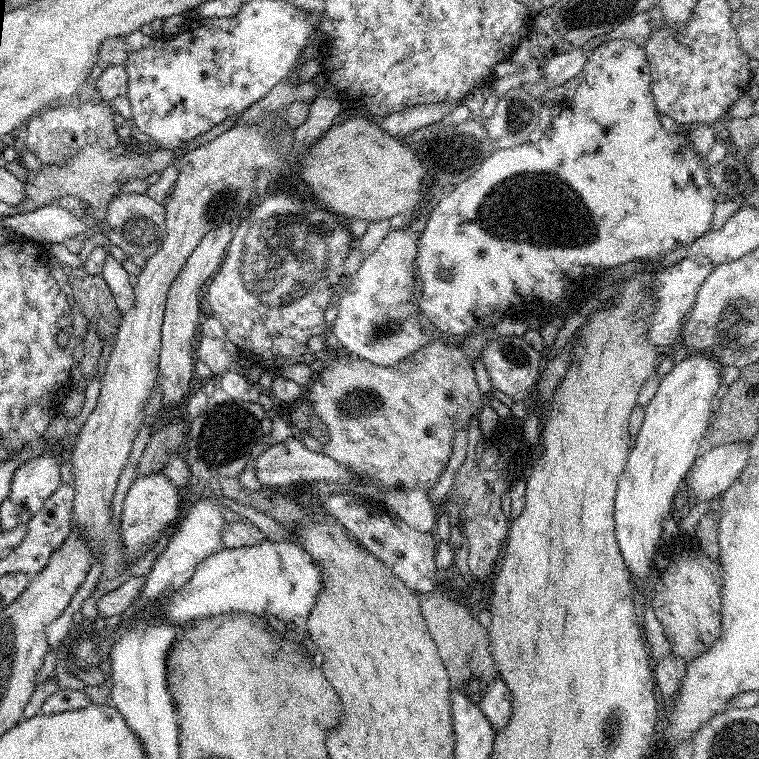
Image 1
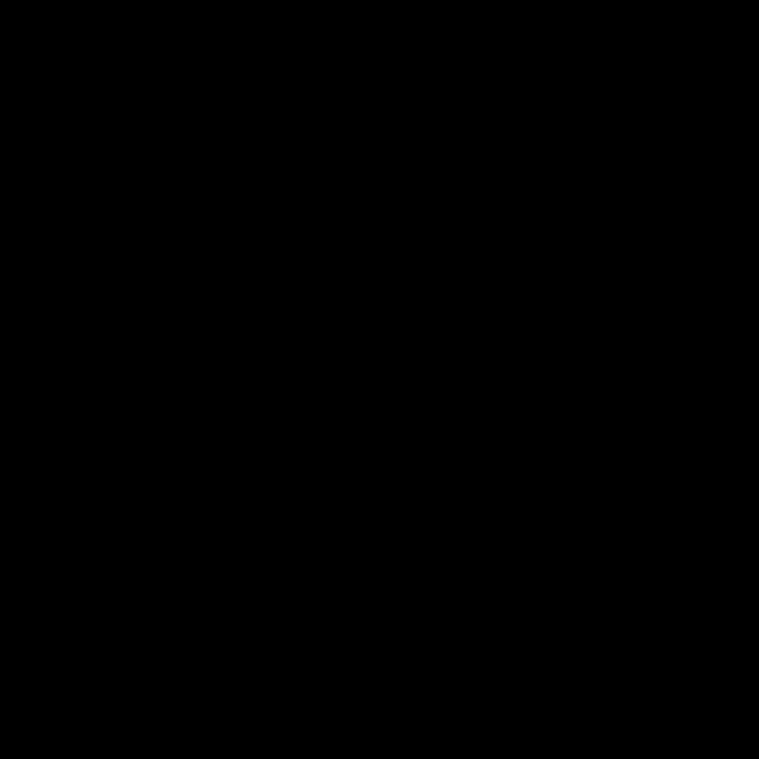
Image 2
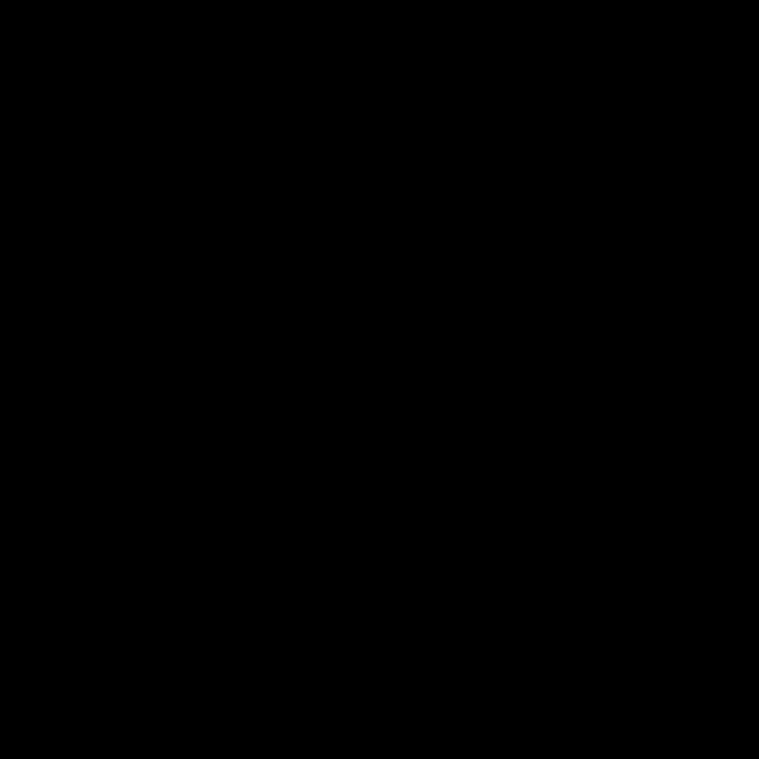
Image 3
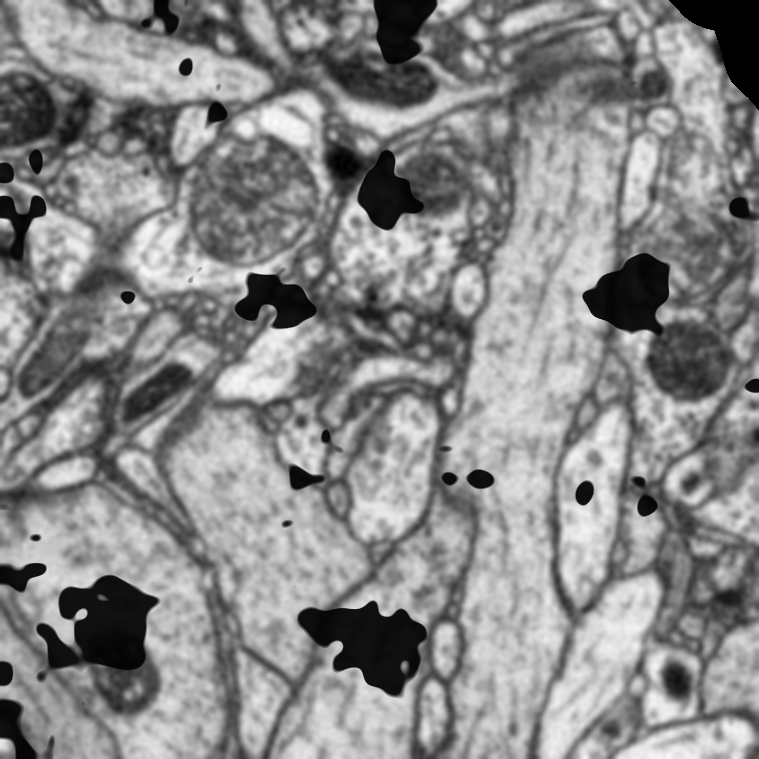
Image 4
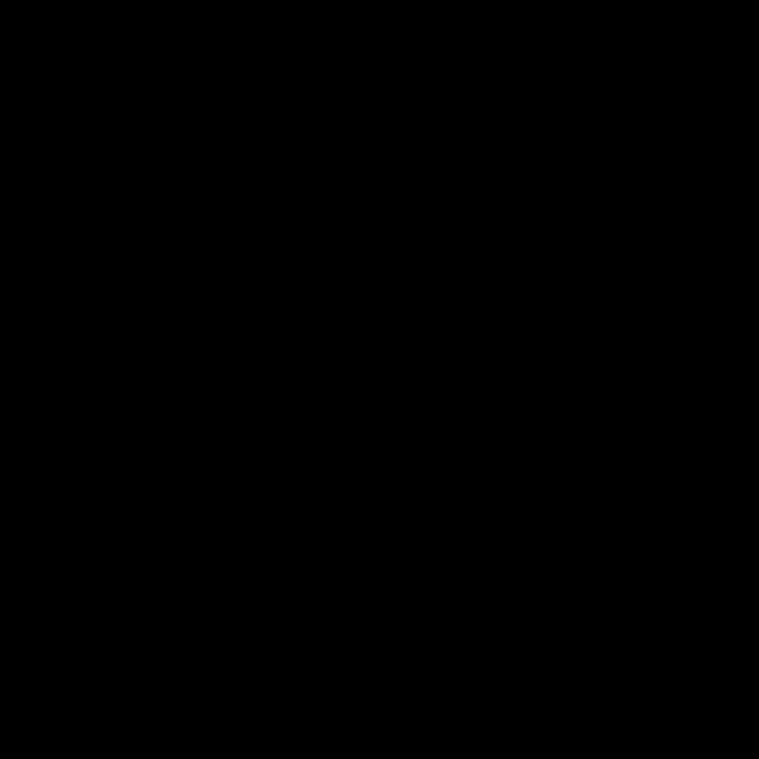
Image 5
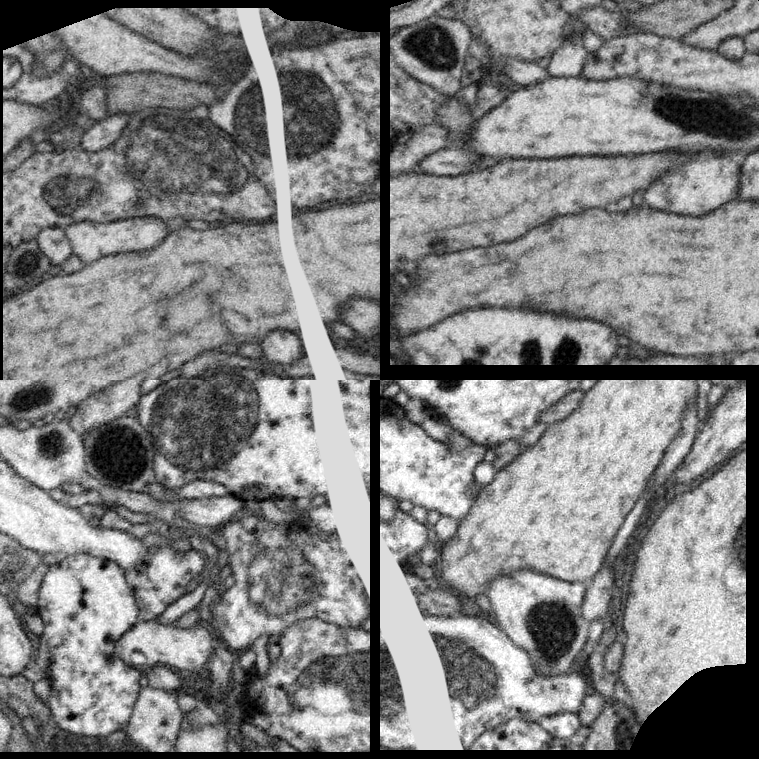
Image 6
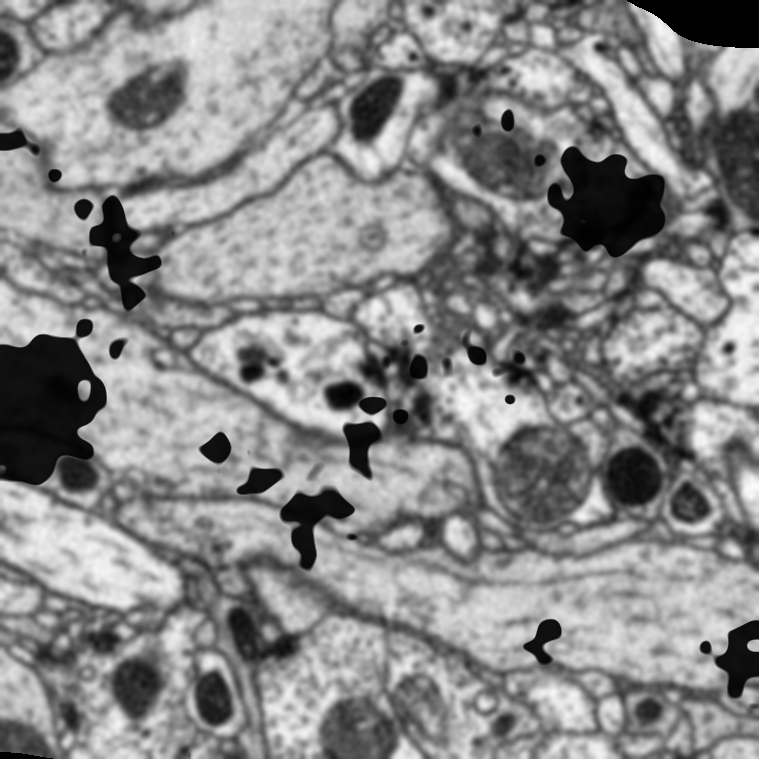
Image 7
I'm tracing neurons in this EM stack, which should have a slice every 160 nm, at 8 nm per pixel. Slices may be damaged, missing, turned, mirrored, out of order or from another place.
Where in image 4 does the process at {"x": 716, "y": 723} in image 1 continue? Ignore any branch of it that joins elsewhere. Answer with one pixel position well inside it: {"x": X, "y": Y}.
{"x": 674, "y": 674}

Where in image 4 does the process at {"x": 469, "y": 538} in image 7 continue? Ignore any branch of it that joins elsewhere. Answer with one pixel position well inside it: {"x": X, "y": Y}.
{"x": 469, "y": 288}

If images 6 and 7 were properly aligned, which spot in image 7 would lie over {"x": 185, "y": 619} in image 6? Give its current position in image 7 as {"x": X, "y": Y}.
{"x": 648, "y": 297}

